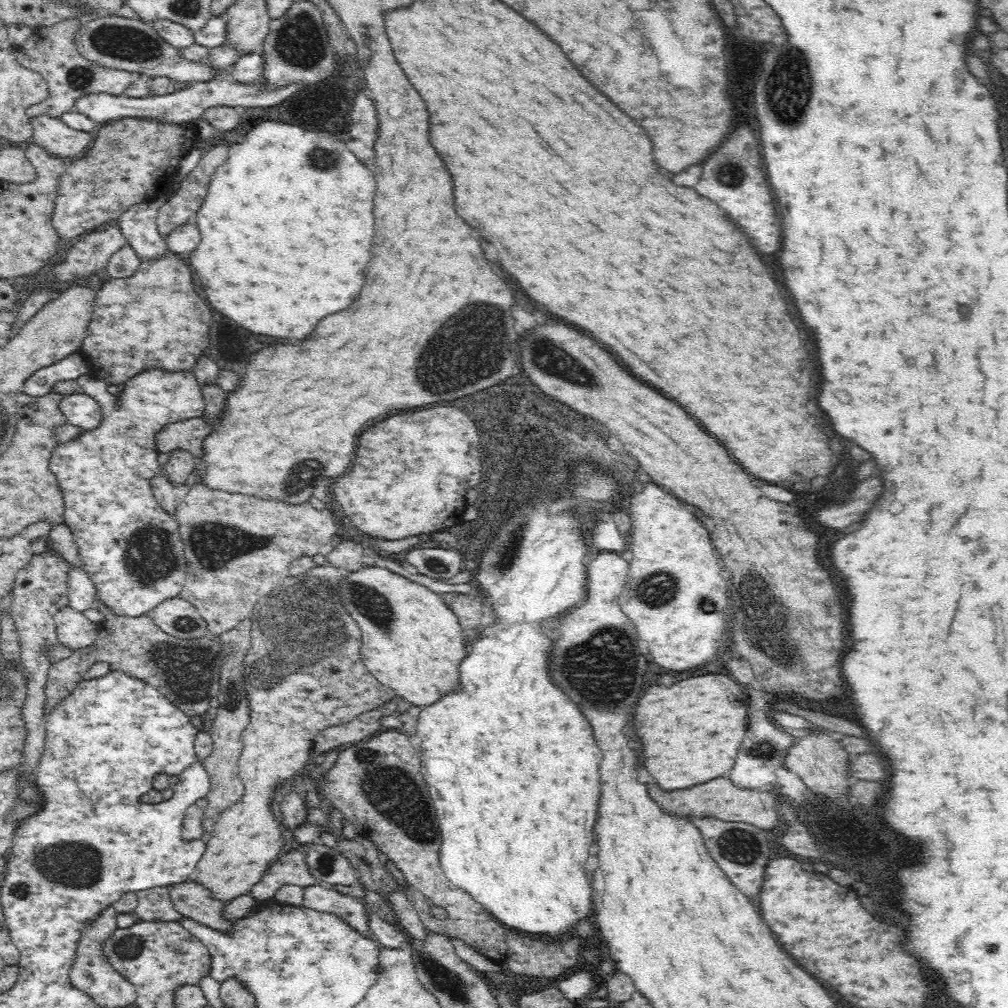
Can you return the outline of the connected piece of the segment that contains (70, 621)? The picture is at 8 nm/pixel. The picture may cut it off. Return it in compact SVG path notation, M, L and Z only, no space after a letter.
M63 608L55 616L57 640L72 651L96 646L100 625L90 621L80 611Z

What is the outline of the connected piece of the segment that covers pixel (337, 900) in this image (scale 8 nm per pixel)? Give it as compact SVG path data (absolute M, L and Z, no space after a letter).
M323 884L303 887L303 906L320 912L339 916L360 935L373 937L369 926L369 915L361 899L345 895Z

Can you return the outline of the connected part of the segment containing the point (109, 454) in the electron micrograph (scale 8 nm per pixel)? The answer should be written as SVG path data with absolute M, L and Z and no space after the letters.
M148 369L140 371L136 376L133 376L121 385L120 394L116 397L111 393L108 393L106 388L106 382L98 378L80 377L76 380L84 392L94 400L98 401L102 411L102 422L100 426L96 428L84 431L78 438L72 441L65 442L62 446L57 446L52 453L50 459L50 470L56 475L57 481L60 485L60 490L63 494L63 501L65 502L65 509L63 517L65 524L72 531L74 535L74 542L79 550L80 560L82 561L83 568L89 574L91 581L95 584L97 590L97 602L102 604L112 613L119 615L128 615L128 617L139 617L140 615L149 614L149 612L160 602L166 599L176 598L181 596L181 592L184 590L184 582L187 577L187 560L184 556L185 542L181 540L181 534L179 529L179 522L173 520L173 516L170 512L166 512L162 505L156 500L156 497L151 491L151 485L149 480L154 476L161 474L160 464L157 459L158 451L155 443L156 435L166 425L177 423L180 421L190 420L193 418L200 418L205 414L205 402L203 397L202 385L199 383L197 373L188 370L178 370L178 372L168 372L162 369Z

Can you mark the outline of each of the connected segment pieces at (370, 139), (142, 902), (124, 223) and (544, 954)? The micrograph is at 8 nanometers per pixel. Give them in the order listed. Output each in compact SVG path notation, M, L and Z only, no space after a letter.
M362 92L356 96L354 106L352 106L352 124L350 124L350 136L366 142L370 148L374 146L378 138L378 118L376 118L376 108L372 106L372 100L368 100Z
M167 888L141 890L136 892L136 896L138 907L134 914L144 921L176 922L182 917L174 908Z
M164 196L132 205L119 216L117 222L126 244L130 245L141 261L155 261L168 251L165 240L158 231L156 217L162 205L166 204Z
M516 932L506 934L508 943L507 960L503 969L511 974L520 974L533 979L544 979L555 982L573 972L581 961L580 947L582 940L578 936L572 936L561 942L535 940L530 937L520 936Z

